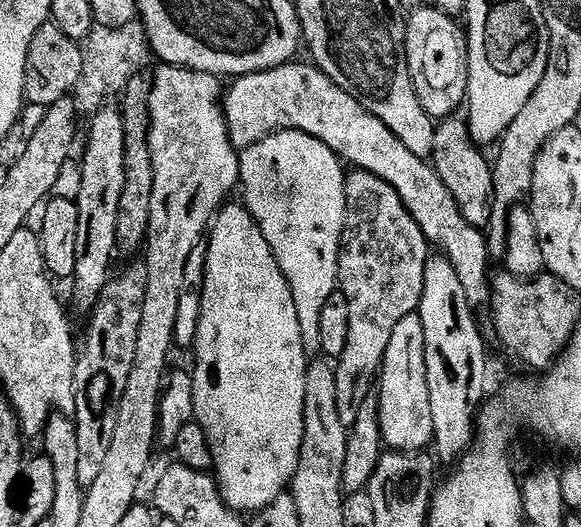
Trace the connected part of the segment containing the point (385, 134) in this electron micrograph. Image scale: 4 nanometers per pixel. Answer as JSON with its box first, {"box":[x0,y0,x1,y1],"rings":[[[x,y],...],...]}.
{"box":[224,62,492,310],"rings":[[[291,62],[281,64],[279,68],[269,68],[266,72],[253,72],[247,76],[239,76],[233,81],[234,84],[225,89],[224,92],[224,111],[226,114],[226,125],[230,131],[230,140],[234,143],[235,149],[241,150],[252,146],[256,142],[263,140],[265,136],[271,136],[273,132],[285,132],[293,130],[303,132],[317,140],[323,140],[338,155],[339,160],[355,169],[371,172],[384,182],[396,189],[400,198],[404,202],[406,209],[416,218],[422,233],[425,234],[427,241],[441,255],[447,256],[456,269],[456,274],[460,277],[460,282],[464,285],[464,294],[468,294],[468,302],[476,310],[489,305],[490,293],[492,291],[492,261],[490,251],[486,245],[486,236],[483,229],[472,226],[460,214],[448,186],[438,177],[433,163],[427,162],[423,157],[412,154],[376,114],[368,111],[363,104],[345,88],[336,86],[332,78],[328,78],[313,63],[298,64]]]}

